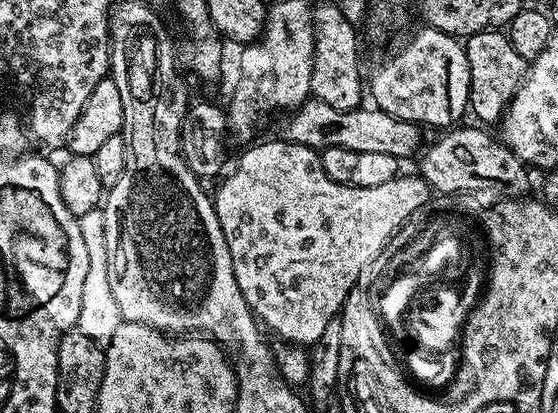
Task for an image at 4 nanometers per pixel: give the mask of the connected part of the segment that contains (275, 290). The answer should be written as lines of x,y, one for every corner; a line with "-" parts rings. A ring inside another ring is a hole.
284,138
265,140
262,144
256,144
249,146
254,146
254,148
247,149
238,158
233,173
218,186
217,196
215,192
212,197
213,209
217,211
223,238
227,238
227,250
231,250
231,266
235,274
235,282
254,316
270,333
273,331
281,336
279,338
282,341
298,346
312,346
319,342
323,330
327,327
327,322
330,322
331,318
341,315
341,307
345,305
349,291
355,286
355,282
361,271
367,266
367,262
371,262
371,258
379,258
379,250
383,250
383,246
387,246
387,242
401,229
403,222
407,222
407,218
411,218
411,214
415,214
415,210
419,210
419,206
423,206
423,202
431,199
431,189
429,183
420,174
413,174
413,176
398,174
391,182
383,182
383,186
347,186
335,182
335,178
331,178
327,174
327,170
323,170
323,162
318,149
299,146

